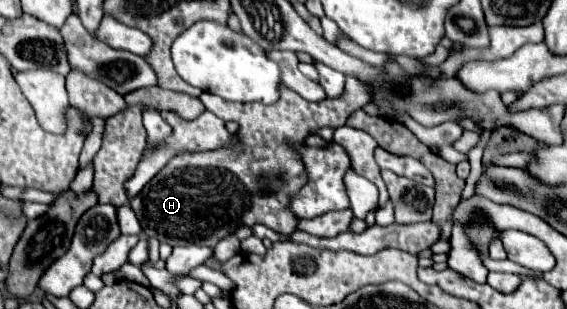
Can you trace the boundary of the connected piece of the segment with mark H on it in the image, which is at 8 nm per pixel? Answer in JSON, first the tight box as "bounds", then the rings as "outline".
{"bounds":[131,75,379,247],"outline":[[[345,75],[345,89],[337,99],[311,103],[285,85],[279,85],[279,99],[271,105],[259,101],[229,103],[203,91],[201,101],[209,111],[223,121],[239,123],[239,131],[235,133],[239,145],[173,155],[165,169],[161,169],[131,203],[143,233],[169,245],[193,241],[205,247],[215,247],[217,241],[231,235],[239,225],[251,227],[263,223],[277,233],[293,233],[299,219],[289,209],[289,201],[307,181],[303,157],[295,147],[305,145],[305,139],[317,129],[345,125],[347,117],[371,103],[379,89],[379,79],[361,81],[355,75]]]}

